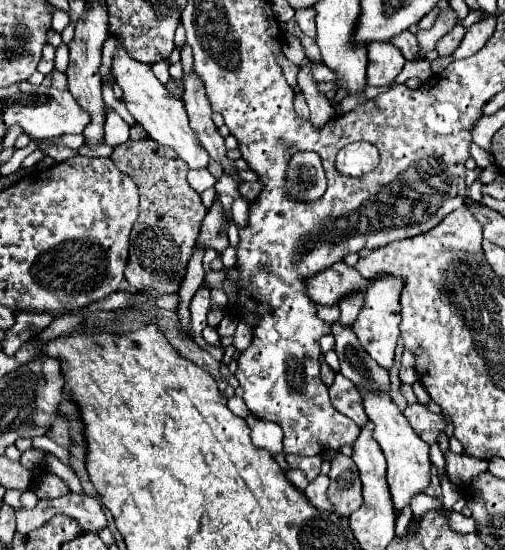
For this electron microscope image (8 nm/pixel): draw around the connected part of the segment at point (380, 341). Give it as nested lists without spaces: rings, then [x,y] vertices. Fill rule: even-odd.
[[[379,276],[371,280],[365,292],[365,304],[353,324],[353,332],[357,334],[361,346],[369,352],[369,356],[377,364],[381,364],[387,370],[393,366],[393,352],[395,352],[395,344],[399,338],[399,324],[401,324],[399,292],[401,290],[403,290],[401,276]]]

